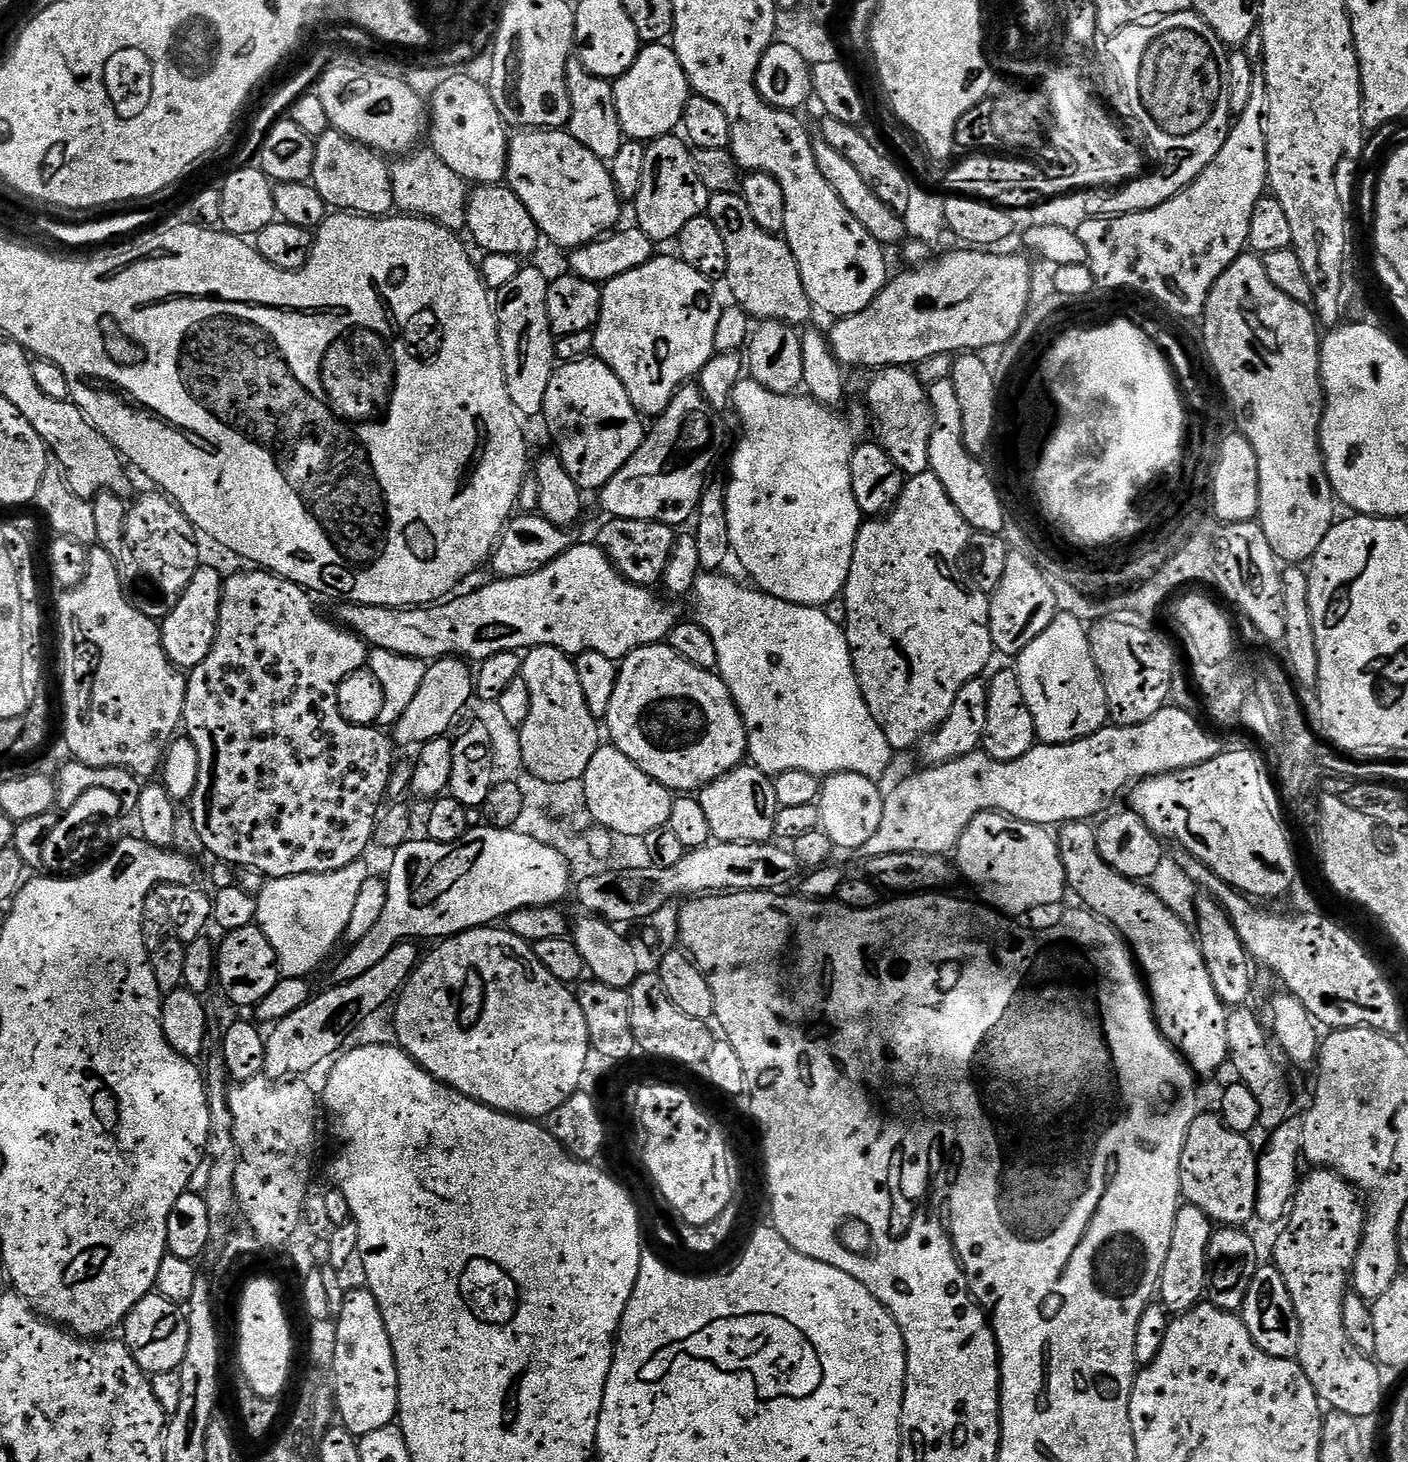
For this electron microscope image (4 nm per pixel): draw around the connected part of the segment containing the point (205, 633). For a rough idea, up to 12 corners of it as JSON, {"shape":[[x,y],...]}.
{"shape":[[201,563],[160,624],[176,668],[206,662],[224,576]]}

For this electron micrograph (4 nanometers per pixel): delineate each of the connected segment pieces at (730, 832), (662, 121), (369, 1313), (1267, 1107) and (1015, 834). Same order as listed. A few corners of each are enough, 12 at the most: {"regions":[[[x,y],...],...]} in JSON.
{"regions":[[[751,763],[701,788],[713,841],[773,839],[772,777]],[[644,44],[614,81],[625,137],[680,128],[689,95],[676,51]],[[367,1287],[345,1291],[330,1382],[357,1438],[398,1416],[398,1366]],[[1248,1006],[1226,1018],[1231,1067],[1271,1134],[1293,1115],[1273,1041]],[[982,812],[955,867],[1008,918],[1068,888],[1043,824]]]}

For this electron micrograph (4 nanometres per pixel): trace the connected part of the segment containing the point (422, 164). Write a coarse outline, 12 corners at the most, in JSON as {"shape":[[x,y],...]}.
{"shape":[[431,148],[391,165],[393,207],[460,232],[467,183]]}

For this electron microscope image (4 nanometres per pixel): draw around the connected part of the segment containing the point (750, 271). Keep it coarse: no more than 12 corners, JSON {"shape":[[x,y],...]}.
{"shape":[[736,192],[706,215],[726,242],[733,301],[760,322],[814,309],[787,240]]}

